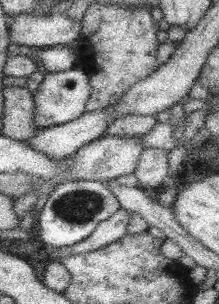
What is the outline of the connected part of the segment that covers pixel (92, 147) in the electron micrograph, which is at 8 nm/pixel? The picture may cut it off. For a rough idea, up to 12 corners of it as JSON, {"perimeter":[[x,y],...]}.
{"perimeter":[[105,135],[80,147],[68,181],[134,173],[140,136]]}

